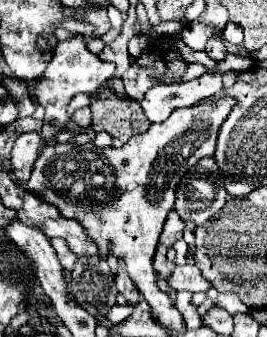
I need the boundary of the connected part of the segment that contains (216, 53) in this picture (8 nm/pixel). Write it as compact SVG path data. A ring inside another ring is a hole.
M210 38L208 40L208 44L206 44L206 54L212 58L212 60L216 60L216 62L220 62L220 60L224 60L226 58L226 46L220 42L220 40L214 40L214 38Z

